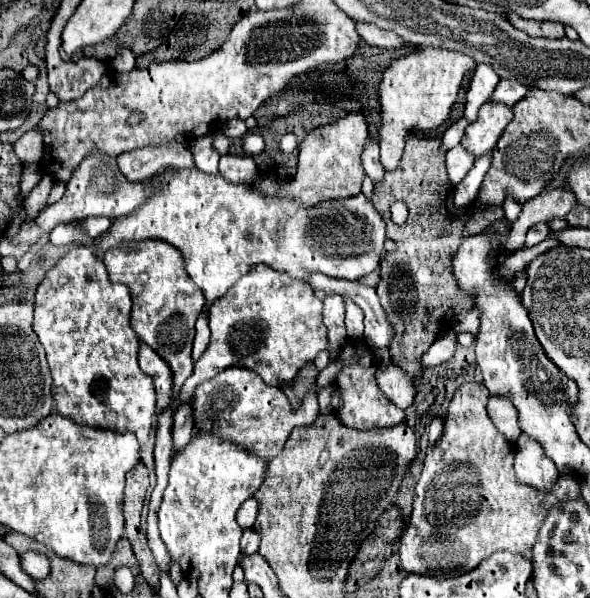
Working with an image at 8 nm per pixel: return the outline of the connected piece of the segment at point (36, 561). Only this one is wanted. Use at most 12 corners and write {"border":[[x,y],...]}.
{"border":[[40,551],[18,553],[20,567],[30,579],[50,573],[50,559]]}

